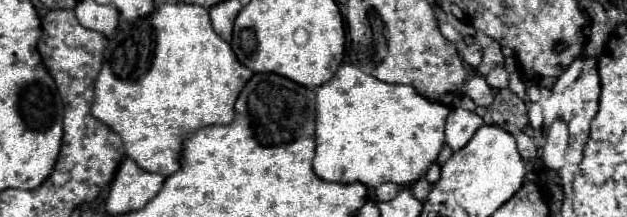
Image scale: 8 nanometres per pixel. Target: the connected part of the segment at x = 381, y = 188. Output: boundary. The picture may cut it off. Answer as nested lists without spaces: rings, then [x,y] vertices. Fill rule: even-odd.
[[[382,183],[382,185],[378,185],[376,189],[374,189],[374,197],[378,199],[378,201],[388,201],[388,199],[392,199],[394,197],[394,193],[398,193],[398,185],[394,185],[394,183]]]

